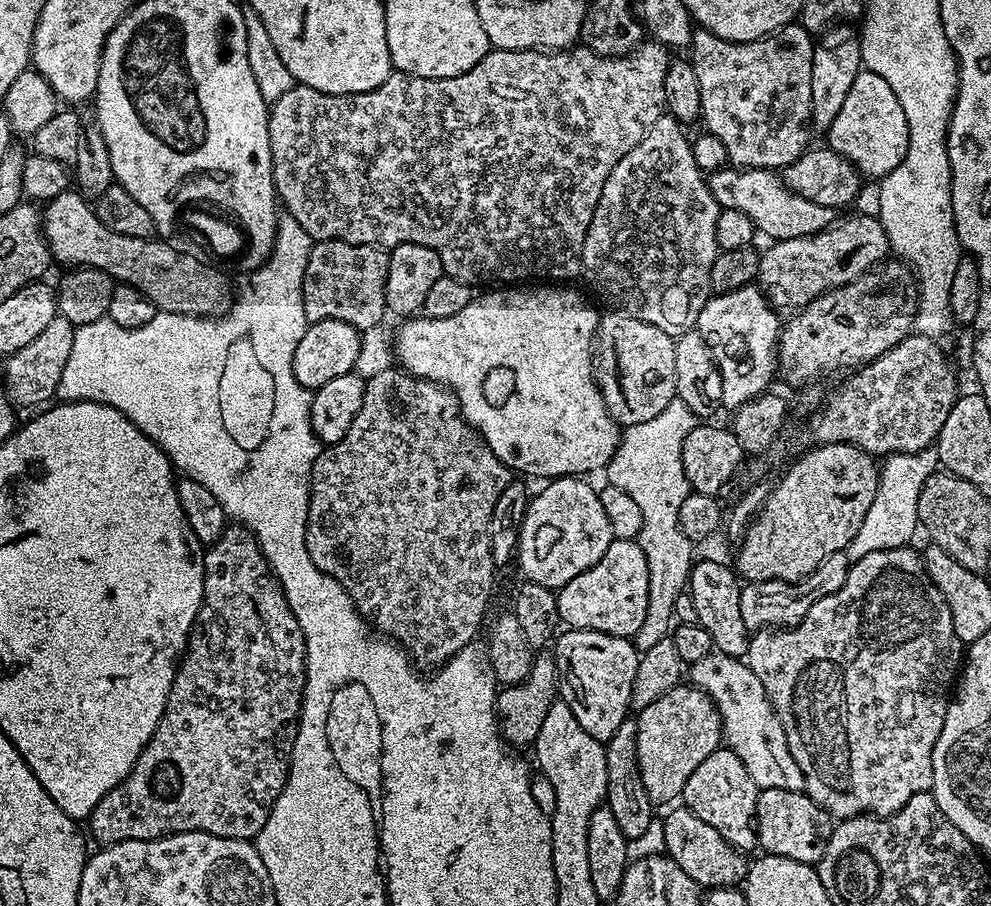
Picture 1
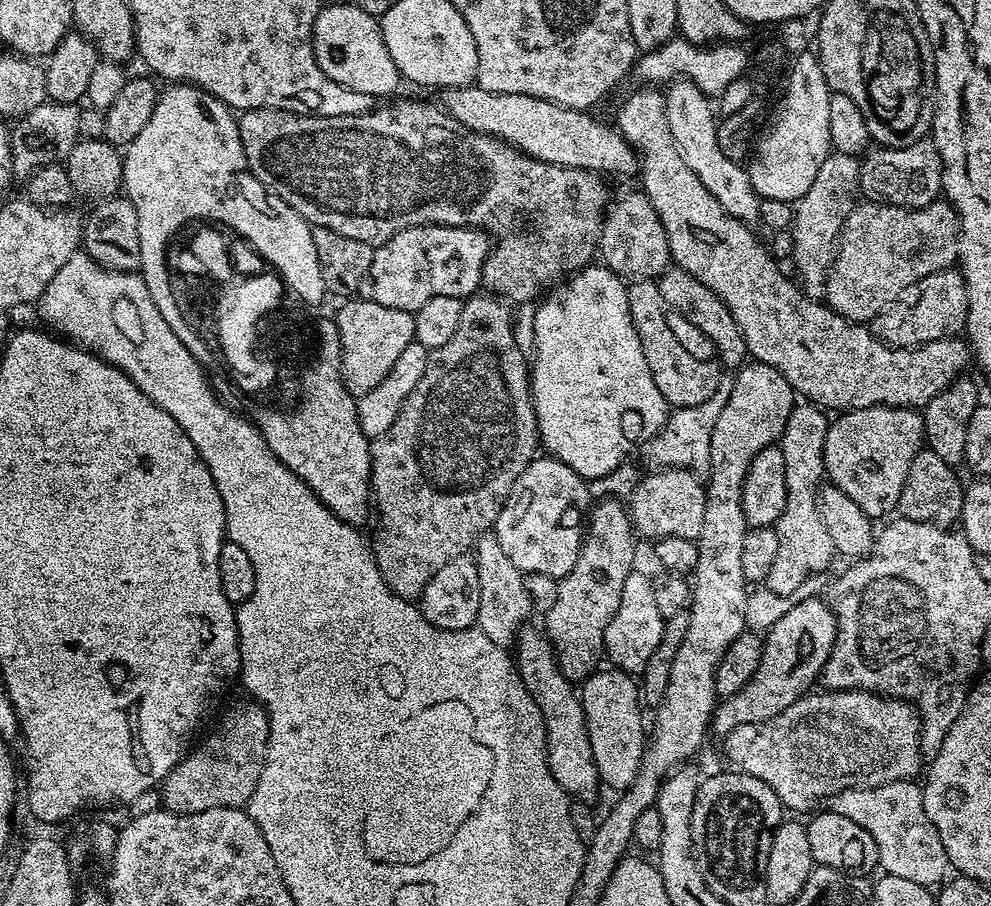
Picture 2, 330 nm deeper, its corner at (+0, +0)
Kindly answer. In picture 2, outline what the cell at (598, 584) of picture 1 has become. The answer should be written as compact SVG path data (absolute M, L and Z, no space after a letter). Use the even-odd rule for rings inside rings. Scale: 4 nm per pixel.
M633 570L622 586L622 598L618 602L618 610L612 615L604 631L602 652L605 657L608 655L607 663L629 674L643 672L646 662L650 662L650 654L658 650L665 619L662 614L658 614L658 606L654 603L652 576L640 570Z

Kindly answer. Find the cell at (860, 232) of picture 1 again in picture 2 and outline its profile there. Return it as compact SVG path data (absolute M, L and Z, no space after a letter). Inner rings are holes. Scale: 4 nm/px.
M943 198L933 200L925 208L895 208L889 204L857 203L852 213L844 219L840 237L836 241L832 267L829 268L828 280L824 283L823 299L844 320L870 322L882 309L894 303L898 294L906 290L906 286L935 272L951 269L958 260L957 239L956 212Z

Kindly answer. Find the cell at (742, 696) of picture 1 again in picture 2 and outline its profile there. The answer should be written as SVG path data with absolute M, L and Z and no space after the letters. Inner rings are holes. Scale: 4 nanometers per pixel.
M909 778L880 784L877 788L847 788L831 797L830 808L865 828L876 840L876 851L881 857L892 855L896 860L908 860L908 865L902 868L907 880L925 886L939 885L945 879L944 871L950 868L948 855L934 826L926 818L924 793L916 782Z

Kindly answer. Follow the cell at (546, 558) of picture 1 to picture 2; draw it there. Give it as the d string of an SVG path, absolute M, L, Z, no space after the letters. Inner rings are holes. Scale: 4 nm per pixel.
M536 458L524 467L518 482L514 482L498 514L494 531L498 542L502 542L502 550L506 550L506 558L510 558L510 562L514 562L514 566L518 566L520 572L525 574L533 572L536 576L559 578L570 574L570 570L574 570L574 562L578 562L582 543L582 525L586 520L590 497L586 481L574 470L570 470L570 466L566 466L560 460L543 459Z

